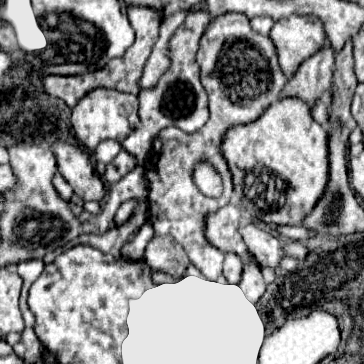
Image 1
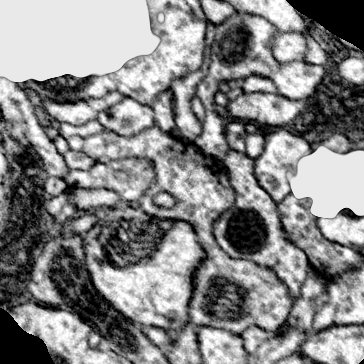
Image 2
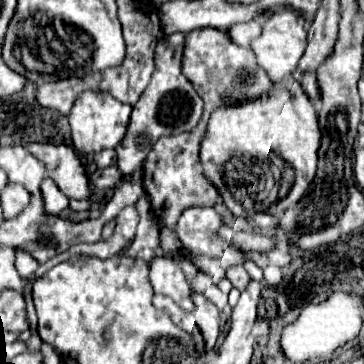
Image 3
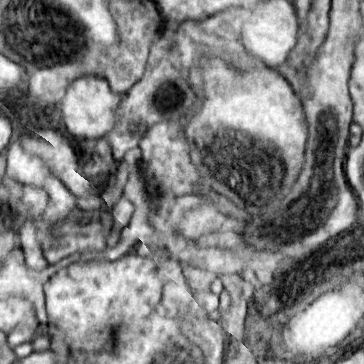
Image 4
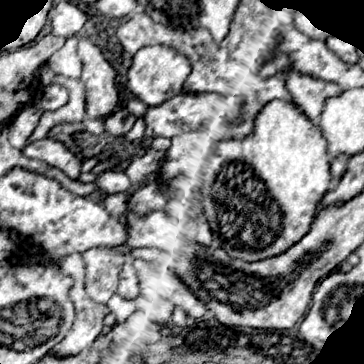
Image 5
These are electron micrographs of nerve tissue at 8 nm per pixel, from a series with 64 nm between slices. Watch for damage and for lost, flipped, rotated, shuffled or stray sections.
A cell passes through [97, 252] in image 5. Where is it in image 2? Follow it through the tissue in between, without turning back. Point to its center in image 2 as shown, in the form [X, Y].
[127, 118]

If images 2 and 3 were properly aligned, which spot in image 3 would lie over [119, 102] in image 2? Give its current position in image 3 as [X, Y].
[160, 288]

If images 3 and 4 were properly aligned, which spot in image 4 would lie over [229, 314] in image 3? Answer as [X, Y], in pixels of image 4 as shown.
[220, 314]

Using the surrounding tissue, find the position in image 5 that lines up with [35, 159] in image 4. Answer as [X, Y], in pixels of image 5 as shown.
[81, 65]

